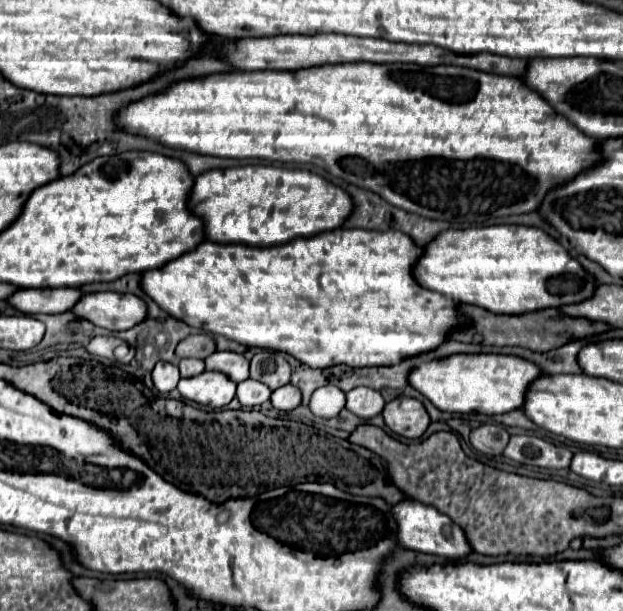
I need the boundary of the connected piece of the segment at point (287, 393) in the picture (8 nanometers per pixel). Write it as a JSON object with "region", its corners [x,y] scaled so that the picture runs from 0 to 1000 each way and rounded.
{"region":[[[467,627],[435,643],[435,663],[448,673],[470,673],[480,660],[483,660],[483,640]]]}

